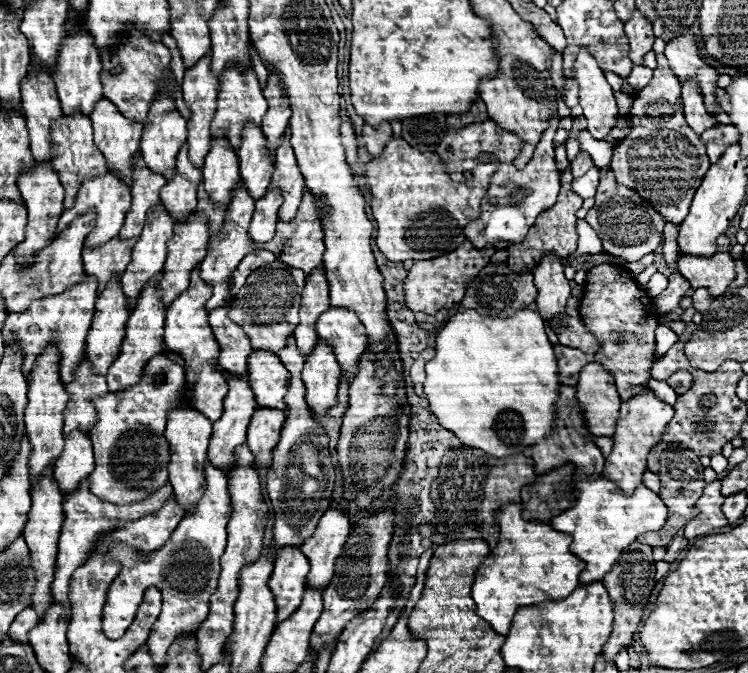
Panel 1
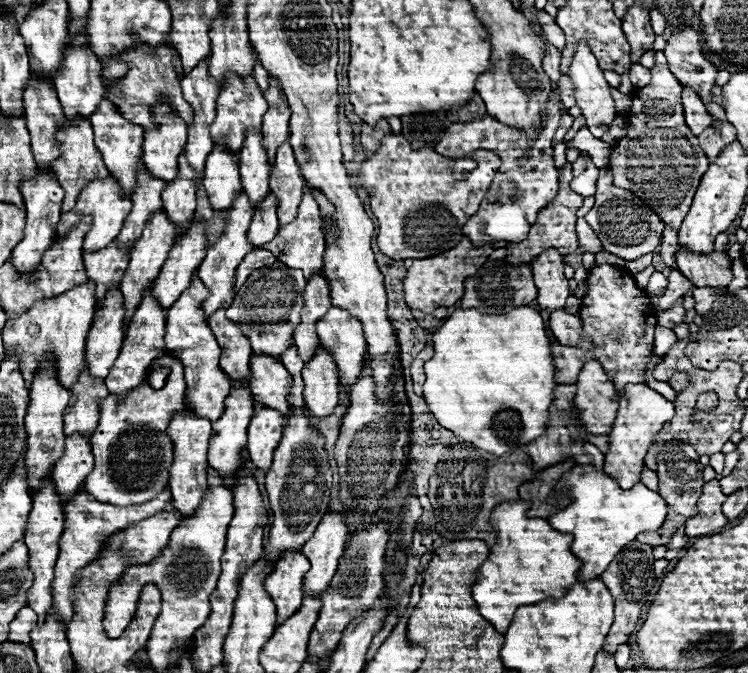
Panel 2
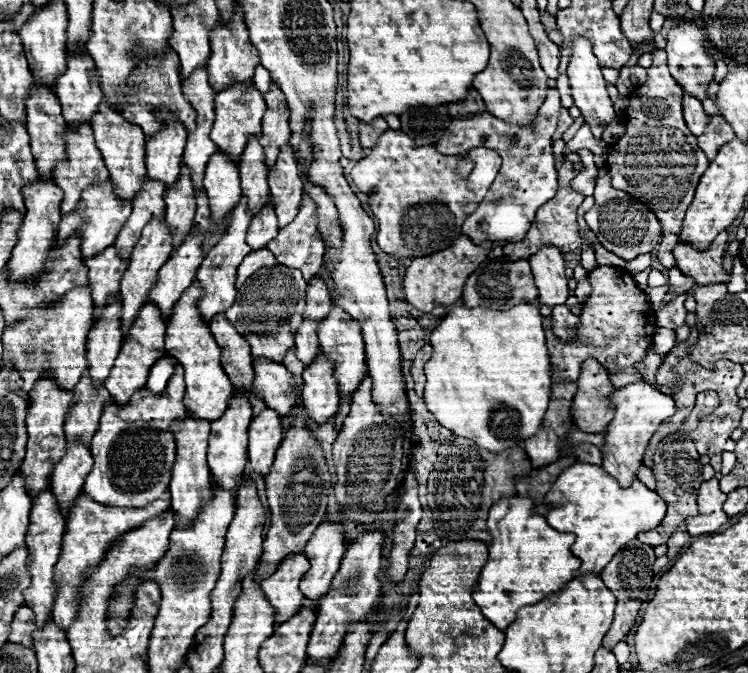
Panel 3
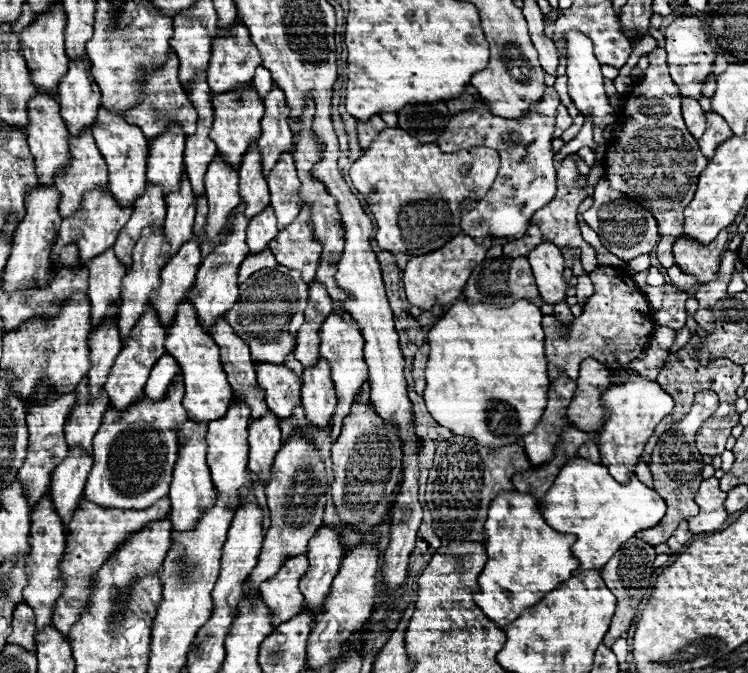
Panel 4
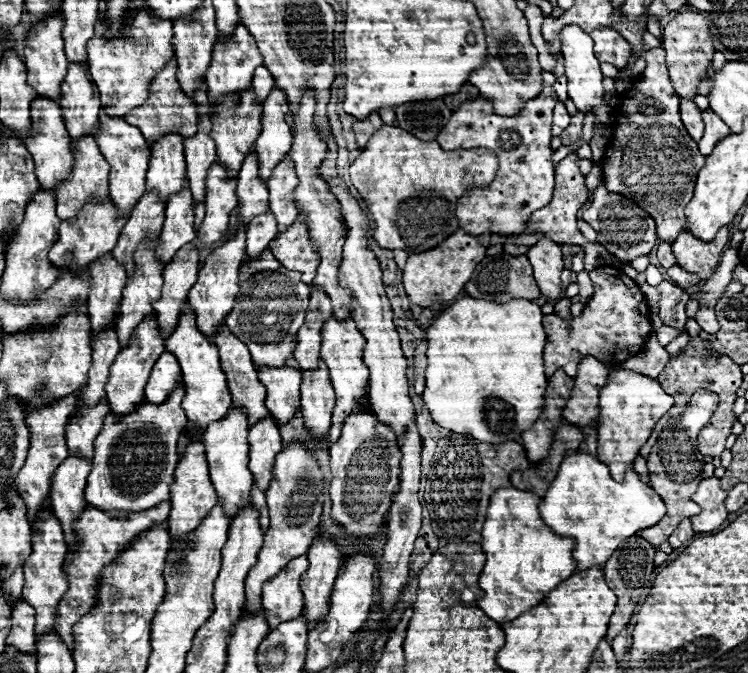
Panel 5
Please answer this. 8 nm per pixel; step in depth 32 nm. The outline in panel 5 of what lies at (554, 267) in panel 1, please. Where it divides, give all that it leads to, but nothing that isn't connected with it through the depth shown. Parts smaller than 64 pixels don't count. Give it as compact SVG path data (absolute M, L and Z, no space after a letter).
M548 238L538 240L528 250L528 260L534 268L534 278L540 286L540 292L552 300L560 296L560 272L564 270L560 246Z

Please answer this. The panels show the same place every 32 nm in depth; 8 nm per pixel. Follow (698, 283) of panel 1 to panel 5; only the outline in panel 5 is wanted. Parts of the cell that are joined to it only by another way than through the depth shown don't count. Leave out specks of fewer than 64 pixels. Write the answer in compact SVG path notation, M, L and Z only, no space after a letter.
M726 226L716 232L712 242L702 242L696 236L692 236L688 230L682 230L672 242L672 252L684 270L696 272L702 280L708 280L714 274L726 244L728 244Z

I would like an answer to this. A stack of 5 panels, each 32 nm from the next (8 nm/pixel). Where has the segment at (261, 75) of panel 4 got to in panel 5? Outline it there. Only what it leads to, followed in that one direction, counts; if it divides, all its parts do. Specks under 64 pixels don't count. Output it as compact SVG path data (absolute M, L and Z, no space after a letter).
M264 66L256 68L254 78L252 78L252 86L250 86L250 90L256 94L256 104L262 104L268 98L268 94L274 90L274 86L276 86L276 82L274 82L272 74Z

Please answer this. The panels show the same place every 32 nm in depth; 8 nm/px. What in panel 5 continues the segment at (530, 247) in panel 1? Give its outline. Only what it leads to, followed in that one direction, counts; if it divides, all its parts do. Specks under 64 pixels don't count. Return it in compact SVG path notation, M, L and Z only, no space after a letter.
M570 152L570 154L556 166L556 186L554 186L552 200L550 200L544 208L532 212L532 216L530 216L528 222L526 222L526 230L524 230L522 234L518 234L518 236L506 236L504 252L512 252L514 256L516 256L516 254L526 254L528 248L530 248L532 244L536 244L536 240L540 240L540 236L548 236L550 240L556 240L556 244L570 244L582 247L585 253L585 270L588 270L588 272L597 268L597 258L599 256L607 259L615 258L604 246L588 242L581 232L578 232L578 208L588 200L588 188L586 188L586 184L584 184L584 174L580 172L578 160L580 160L580 158L578 158L574 152Z

